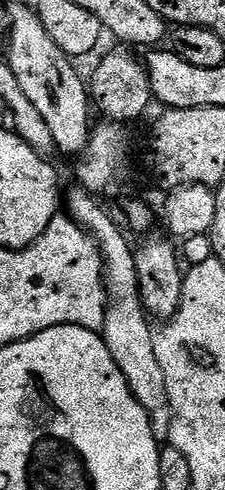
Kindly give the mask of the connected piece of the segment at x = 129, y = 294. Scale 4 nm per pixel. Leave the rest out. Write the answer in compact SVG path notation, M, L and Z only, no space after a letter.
M86 186L83 187L73 188L68 195L66 192L65 211L99 246L99 258L103 261L103 286L107 288L107 311L103 315L101 334L133 397L151 417L156 439L163 441L171 434L171 406L169 393L165 389L165 373L161 373L161 365L157 365L153 329L147 325L149 316L139 300L135 253L132 244L127 244L128 236L124 228L118 222L115 224L110 213L99 204L102 202Z

